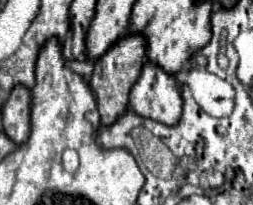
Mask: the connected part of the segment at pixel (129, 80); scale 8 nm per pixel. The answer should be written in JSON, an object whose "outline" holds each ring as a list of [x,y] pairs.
{"outline":[[[124,36],[120,38],[100,60],[94,64],[94,74],[90,78],[90,88],[96,94],[98,112],[100,112],[100,124],[110,126],[114,124],[126,110],[128,110],[128,94],[138,80],[142,66],[146,62],[146,42],[142,36]]]}

